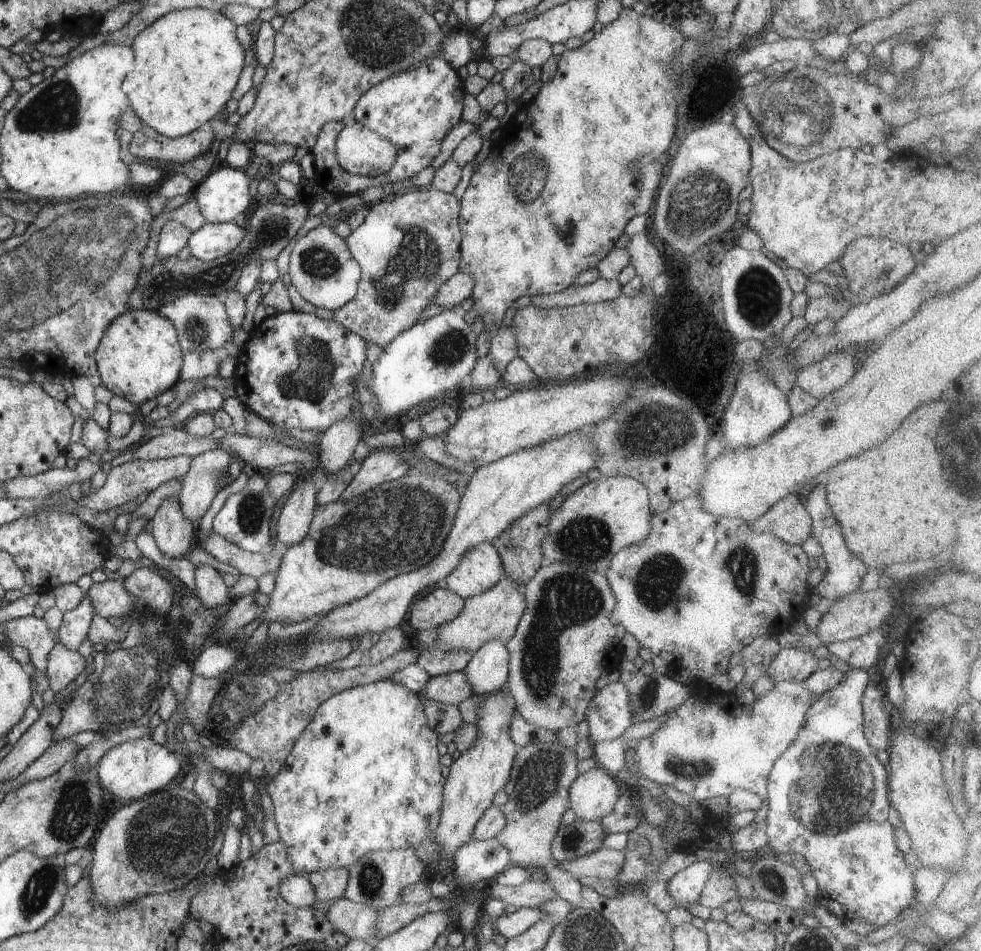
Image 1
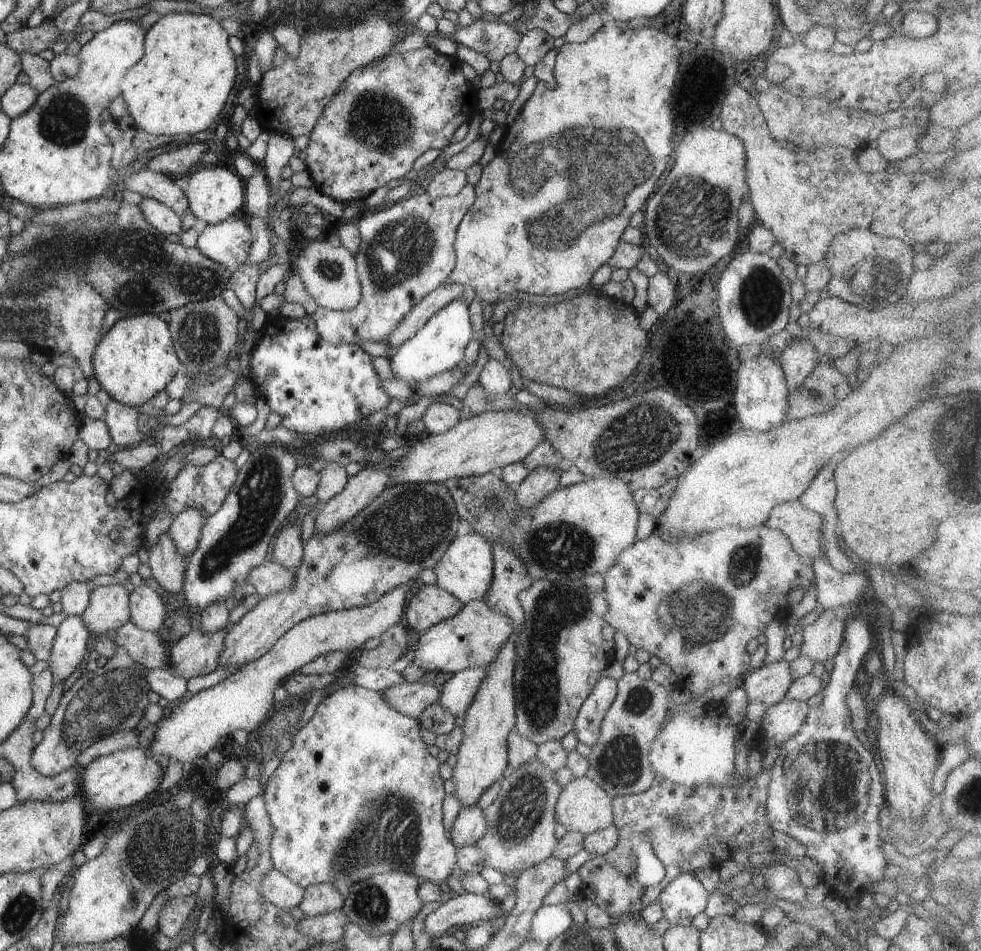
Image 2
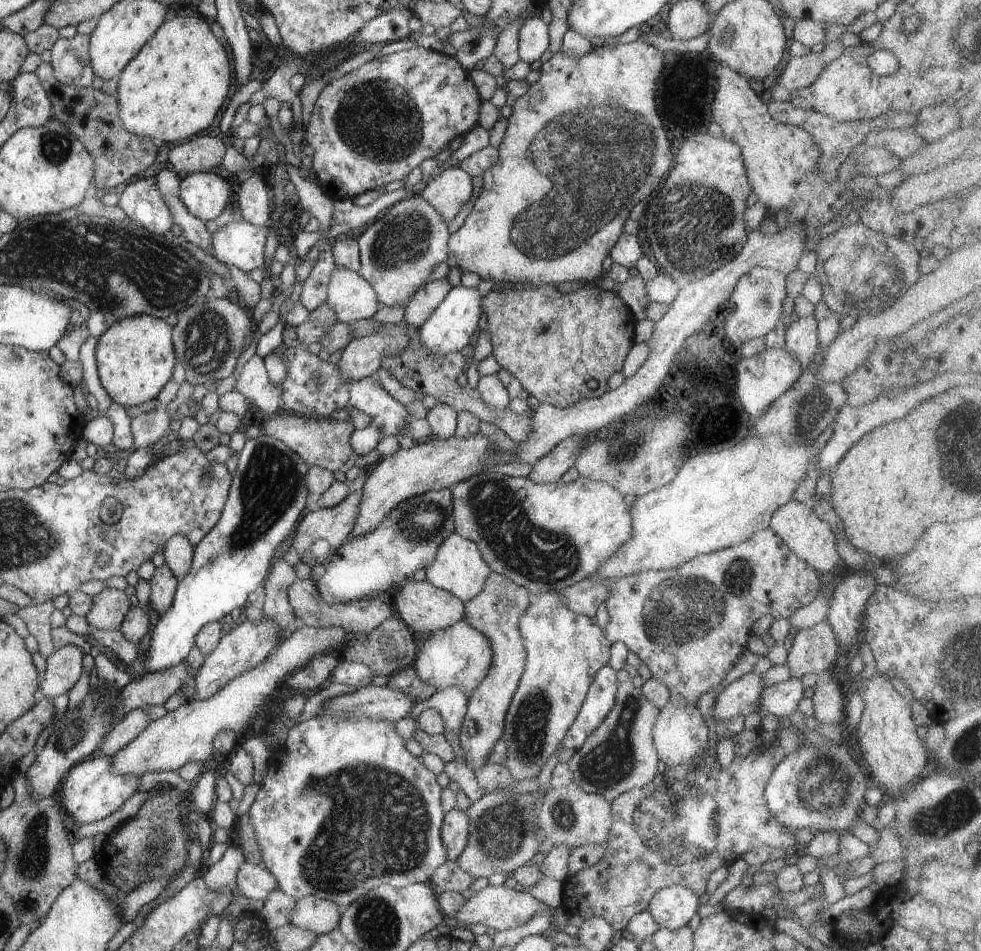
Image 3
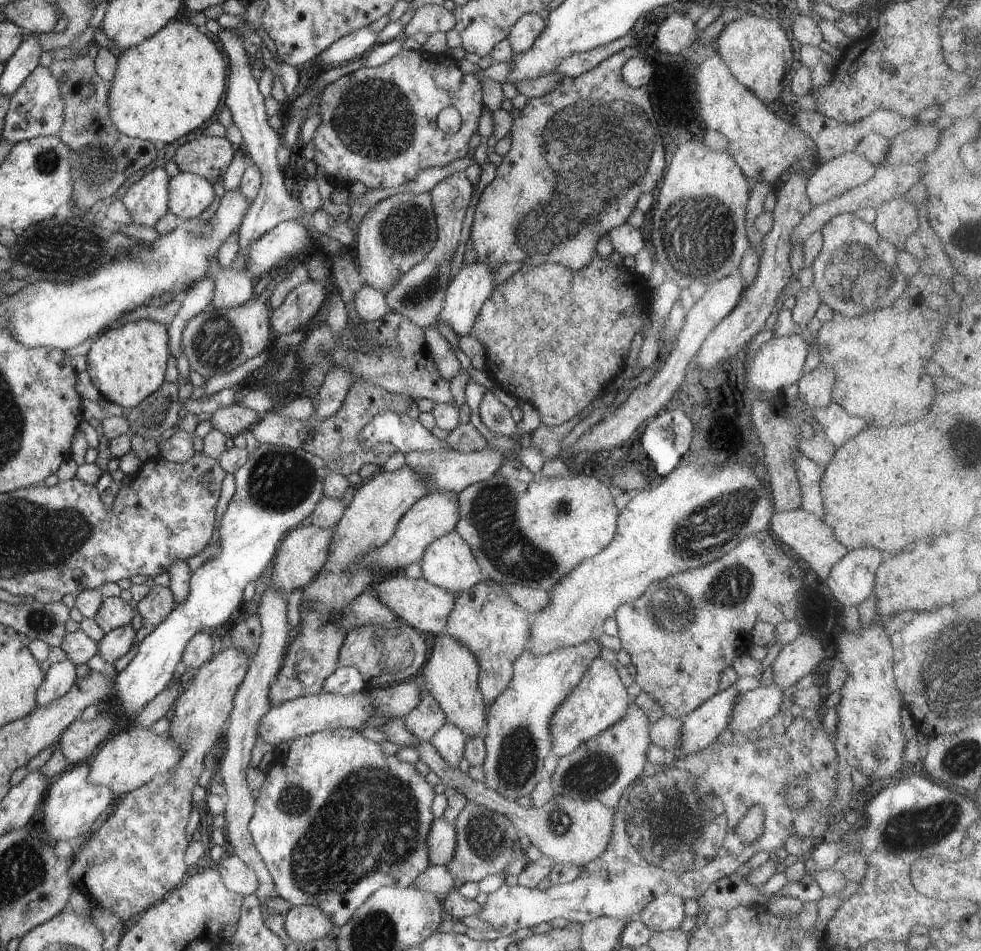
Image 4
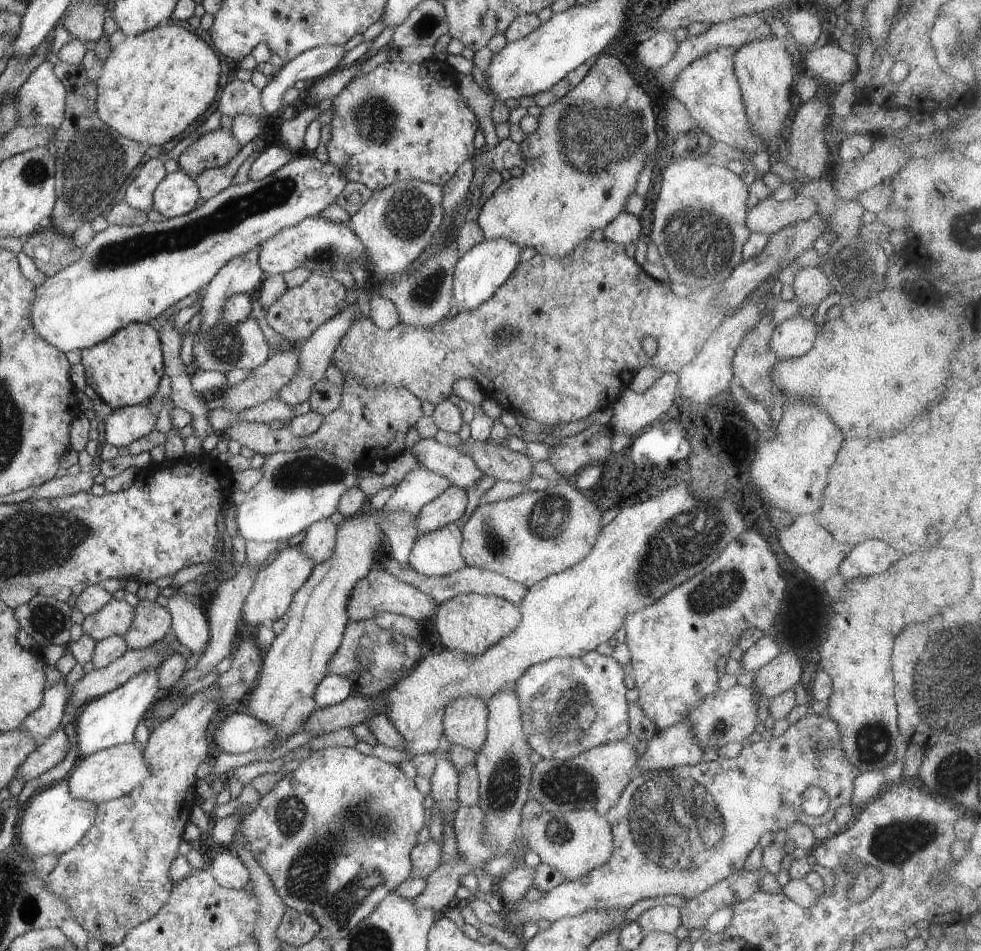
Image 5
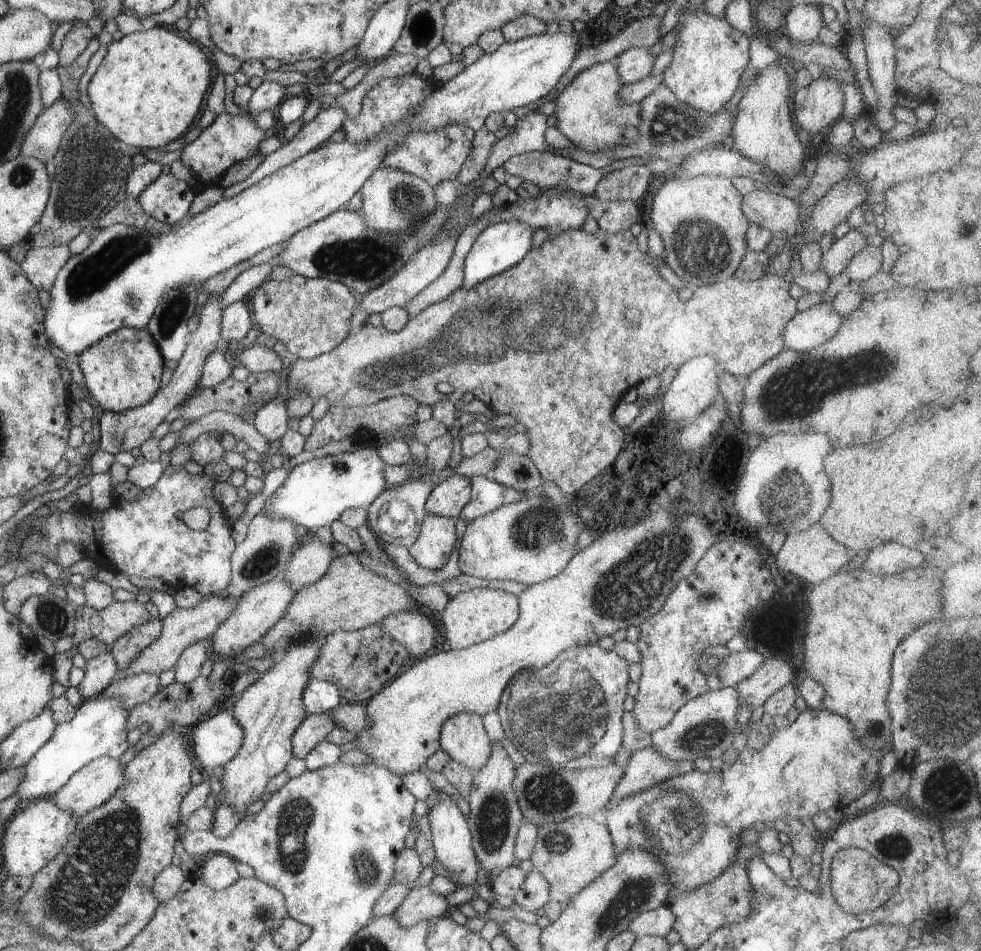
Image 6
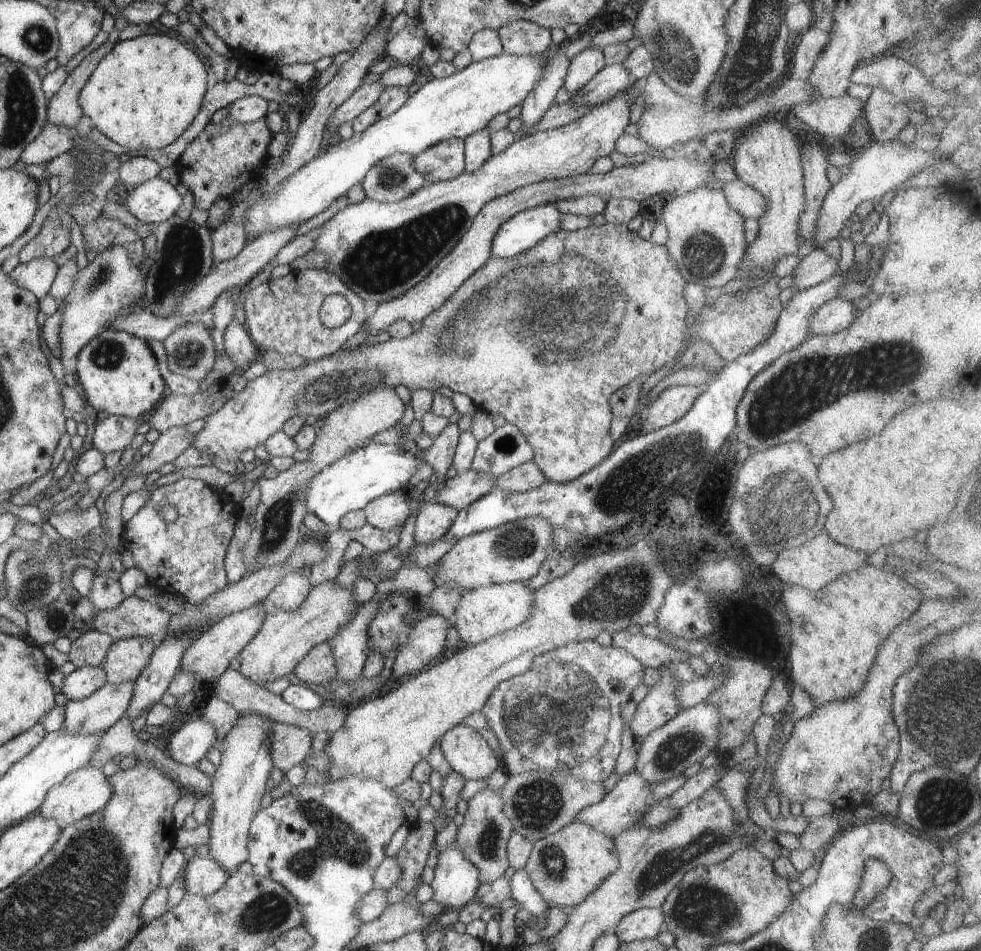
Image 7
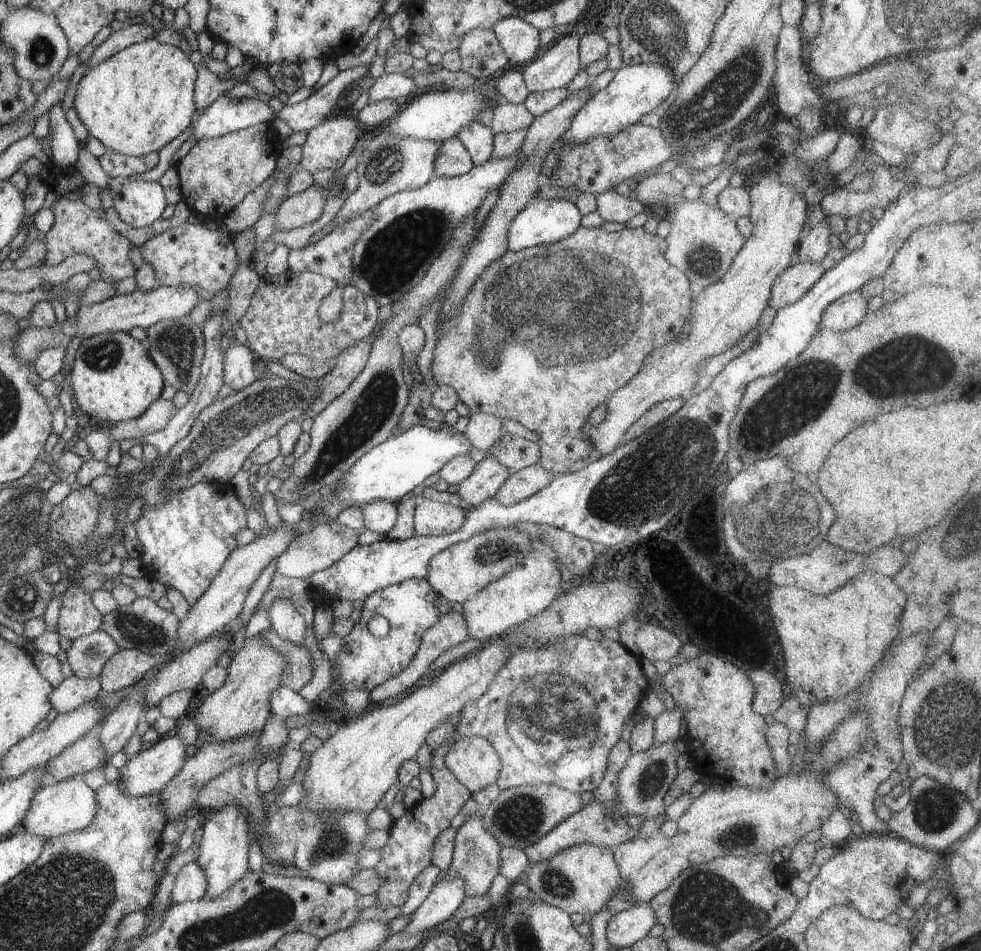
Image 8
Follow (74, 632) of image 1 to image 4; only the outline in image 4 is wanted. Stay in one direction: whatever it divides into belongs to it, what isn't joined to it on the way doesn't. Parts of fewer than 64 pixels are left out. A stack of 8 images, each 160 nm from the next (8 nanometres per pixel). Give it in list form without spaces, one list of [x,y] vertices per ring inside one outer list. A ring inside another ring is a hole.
[[[70,659],[53,664],[46,671],[45,682],[37,692],[39,708],[46,708],[56,699],[62,698],[72,688],[77,678],[76,664],[70,662]]]

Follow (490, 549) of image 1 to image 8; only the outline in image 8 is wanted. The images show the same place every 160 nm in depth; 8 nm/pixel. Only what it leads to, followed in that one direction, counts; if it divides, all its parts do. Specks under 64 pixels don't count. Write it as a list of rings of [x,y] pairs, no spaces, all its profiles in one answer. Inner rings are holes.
[[[423,499],[415,508],[413,527],[416,535],[437,537],[461,529],[465,520],[464,509],[448,503]]]

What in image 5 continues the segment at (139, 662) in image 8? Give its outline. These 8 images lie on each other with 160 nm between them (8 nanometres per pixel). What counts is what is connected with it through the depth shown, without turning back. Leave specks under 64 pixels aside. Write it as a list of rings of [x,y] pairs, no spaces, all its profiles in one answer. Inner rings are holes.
[[[143,599],[139,600],[136,620],[123,636],[129,649],[145,649],[172,631],[173,617],[168,608]]]

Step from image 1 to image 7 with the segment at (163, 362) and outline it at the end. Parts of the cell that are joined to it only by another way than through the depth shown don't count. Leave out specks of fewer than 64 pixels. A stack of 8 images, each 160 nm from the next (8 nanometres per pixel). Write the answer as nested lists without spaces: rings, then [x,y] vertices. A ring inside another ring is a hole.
[[[104,329],[100,331],[77,354],[77,366],[73,372],[76,382],[83,388],[87,404],[96,408],[97,412],[106,412],[110,415],[138,419],[146,417],[158,405],[164,396],[164,380],[158,370],[157,360],[148,346],[147,340],[131,335],[124,331]]]

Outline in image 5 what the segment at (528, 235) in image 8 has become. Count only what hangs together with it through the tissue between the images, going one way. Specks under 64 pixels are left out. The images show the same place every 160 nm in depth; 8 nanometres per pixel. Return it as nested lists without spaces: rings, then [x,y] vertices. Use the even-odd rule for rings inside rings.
[[[506,237],[485,239],[458,259],[453,274],[453,300],[460,311],[478,308],[520,264],[522,248]]]

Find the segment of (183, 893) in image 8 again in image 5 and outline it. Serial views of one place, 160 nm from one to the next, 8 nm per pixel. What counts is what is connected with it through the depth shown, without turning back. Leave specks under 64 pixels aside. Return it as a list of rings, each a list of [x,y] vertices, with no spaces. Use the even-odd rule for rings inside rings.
[[[223,850],[218,853],[207,866],[218,885],[227,889],[244,889],[251,878],[246,865],[235,852]]]

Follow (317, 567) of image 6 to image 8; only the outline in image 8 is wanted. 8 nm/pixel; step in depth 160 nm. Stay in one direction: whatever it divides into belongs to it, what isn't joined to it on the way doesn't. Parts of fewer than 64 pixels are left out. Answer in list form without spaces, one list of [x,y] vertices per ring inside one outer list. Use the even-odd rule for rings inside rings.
[[[276,598],[269,609],[271,629],[283,641],[302,646],[306,638],[306,622],[289,600]]]

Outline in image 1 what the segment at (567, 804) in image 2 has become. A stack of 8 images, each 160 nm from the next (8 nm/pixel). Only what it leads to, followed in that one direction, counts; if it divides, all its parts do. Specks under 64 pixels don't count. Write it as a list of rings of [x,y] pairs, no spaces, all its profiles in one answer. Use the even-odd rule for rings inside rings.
[[[596,765],[579,774],[570,786],[570,808],[576,819],[601,820],[612,812],[622,790],[618,779]]]

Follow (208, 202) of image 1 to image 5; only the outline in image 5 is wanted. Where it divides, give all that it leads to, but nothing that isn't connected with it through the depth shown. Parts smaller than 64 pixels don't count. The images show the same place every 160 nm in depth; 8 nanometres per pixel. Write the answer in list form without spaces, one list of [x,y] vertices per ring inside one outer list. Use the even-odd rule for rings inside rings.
[[[184,171],[169,173],[153,192],[153,206],[170,220],[189,213],[200,200],[200,190],[192,177]]]

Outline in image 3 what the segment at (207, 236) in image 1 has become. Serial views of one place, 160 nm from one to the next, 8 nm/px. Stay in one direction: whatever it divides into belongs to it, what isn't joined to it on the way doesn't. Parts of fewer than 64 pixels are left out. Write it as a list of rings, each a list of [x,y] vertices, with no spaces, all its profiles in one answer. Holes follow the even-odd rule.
[[[242,220],[219,227],[217,232],[212,234],[212,256],[246,273],[262,269],[266,262],[264,246],[270,234],[269,226],[270,224],[253,225]]]

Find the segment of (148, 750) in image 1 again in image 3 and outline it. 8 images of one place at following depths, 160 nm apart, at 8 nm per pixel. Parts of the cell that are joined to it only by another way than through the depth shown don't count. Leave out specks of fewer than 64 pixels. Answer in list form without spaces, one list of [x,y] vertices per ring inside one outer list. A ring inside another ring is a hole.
[[[94,754],[90,758],[75,764],[65,774],[58,788],[59,805],[65,816],[69,815],[78,824],[90,824],[95,820],[102,820],[119,809],[136,791],[140,777],[131,775],[117,775],[113,773],[110,757]]]

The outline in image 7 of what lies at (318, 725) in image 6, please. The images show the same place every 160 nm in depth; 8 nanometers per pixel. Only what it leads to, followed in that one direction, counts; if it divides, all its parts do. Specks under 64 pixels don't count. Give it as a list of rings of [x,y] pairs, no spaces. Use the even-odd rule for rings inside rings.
[[[273,722],[271,726],[271,735],[269,738],[269,755],[273,758],[273,766],[276,769],[280,769],[284,773],[288,772],[290,768],[301,764],[310,752],[312,737],[308,730],[301,729],[295,726],[290,726],[284,723]]]

